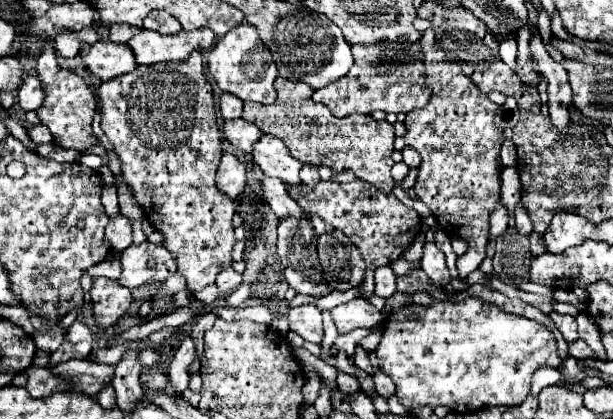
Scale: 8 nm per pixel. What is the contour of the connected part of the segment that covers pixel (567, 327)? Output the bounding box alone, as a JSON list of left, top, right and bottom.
[550,311,578,341]

